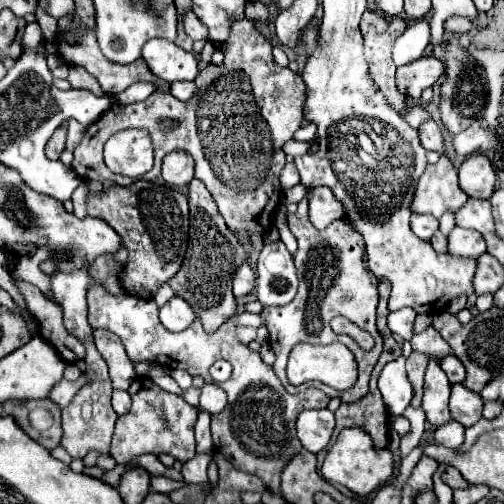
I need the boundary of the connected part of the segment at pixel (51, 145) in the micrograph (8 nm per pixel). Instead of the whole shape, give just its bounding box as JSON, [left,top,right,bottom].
[46,126,66,160]

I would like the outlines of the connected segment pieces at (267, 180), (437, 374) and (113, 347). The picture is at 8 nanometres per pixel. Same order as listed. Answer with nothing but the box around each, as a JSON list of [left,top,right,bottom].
[[72,20,304,240],[422,358,450,428],[94,330,136,390]]

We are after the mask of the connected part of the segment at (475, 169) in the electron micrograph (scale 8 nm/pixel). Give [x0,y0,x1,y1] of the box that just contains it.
[458,154,496,200]

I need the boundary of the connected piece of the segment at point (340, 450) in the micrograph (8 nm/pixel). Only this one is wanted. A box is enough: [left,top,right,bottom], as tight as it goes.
[322,428,394,496]

